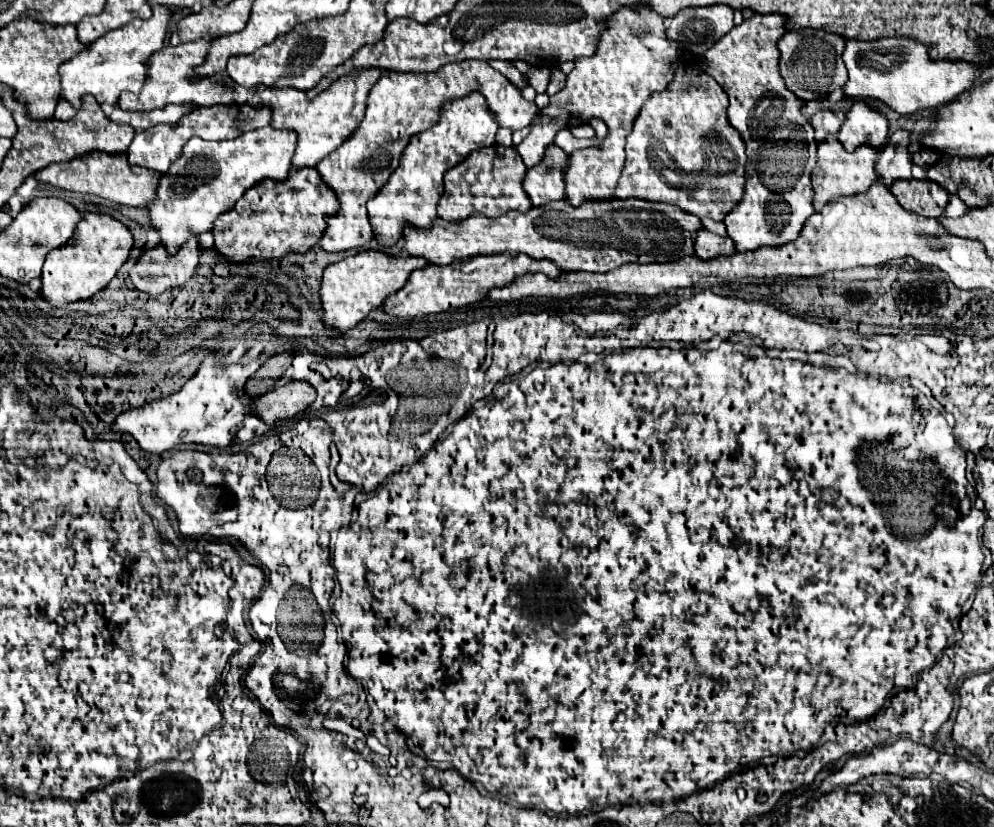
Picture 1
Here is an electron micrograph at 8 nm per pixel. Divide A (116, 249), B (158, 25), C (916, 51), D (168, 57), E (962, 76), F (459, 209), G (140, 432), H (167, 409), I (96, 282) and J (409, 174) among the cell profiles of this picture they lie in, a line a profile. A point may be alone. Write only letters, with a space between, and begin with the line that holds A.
A I
B
C E
D
F
G H
J

